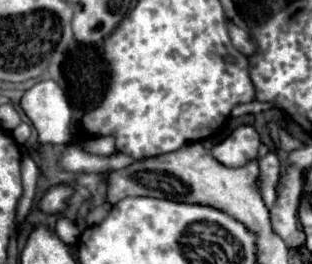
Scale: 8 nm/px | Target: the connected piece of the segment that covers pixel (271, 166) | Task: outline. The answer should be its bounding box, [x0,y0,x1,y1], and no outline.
[259,153,281,209]

